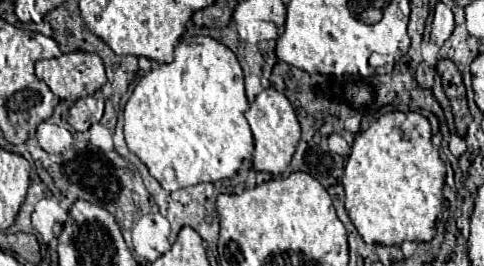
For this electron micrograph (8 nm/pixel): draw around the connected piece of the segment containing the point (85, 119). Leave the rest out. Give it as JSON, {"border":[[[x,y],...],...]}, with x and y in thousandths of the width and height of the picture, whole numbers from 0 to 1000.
{"border":[[[194,346],[178,368],[165,368],[149,406],[145,406],[145,436],[140,436],[140,466],[157,489],[157,496],[174,496],[186,481],[186,466],[207,459],[215,421],[215,361],[211,346]]]}

